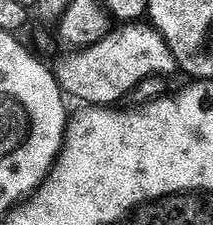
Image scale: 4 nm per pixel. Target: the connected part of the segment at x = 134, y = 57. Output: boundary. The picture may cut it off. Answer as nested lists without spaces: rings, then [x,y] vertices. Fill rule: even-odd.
[[[125,24],[114,29],[97,46],[74,53],[73,59],[59,70],[59,81],[66,95],[78,98],[93,108],[113,108],[120,98],[125,98],[136,86],[144,84],[148,78],[160,74],[173,74],[179,69],[174,47],[165,35],[154,30],[149,24]]]

